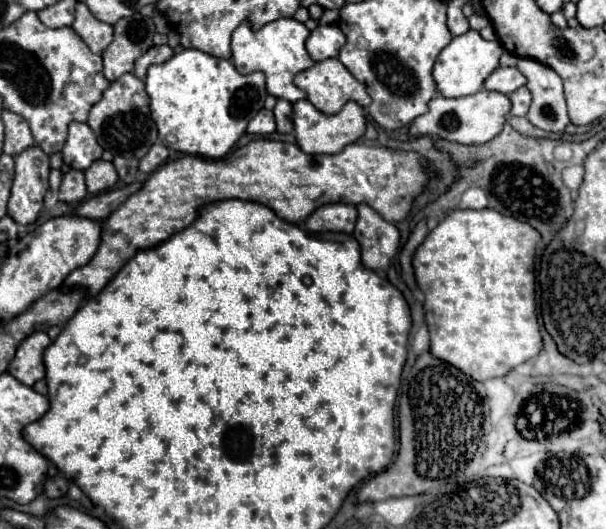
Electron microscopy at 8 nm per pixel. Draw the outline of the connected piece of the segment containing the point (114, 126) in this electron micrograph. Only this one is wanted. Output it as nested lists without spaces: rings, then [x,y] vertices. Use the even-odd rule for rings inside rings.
[[[123,74],[103,92],[103,98],[91,108],[87,124],[95,132],[99,144],[115,156],[143,158],[147,150],[157,142],[157,126],[149,112],[145,82],[139,80],[135,74]]]

